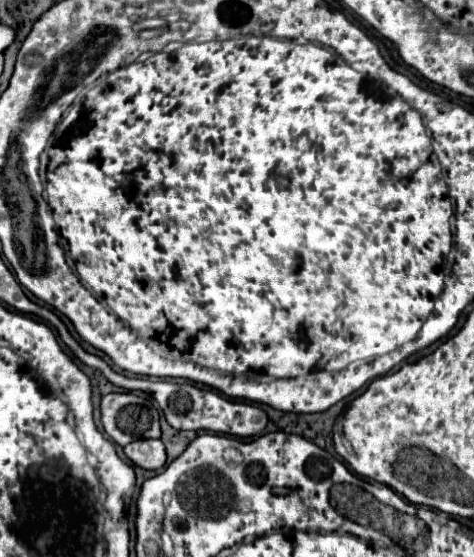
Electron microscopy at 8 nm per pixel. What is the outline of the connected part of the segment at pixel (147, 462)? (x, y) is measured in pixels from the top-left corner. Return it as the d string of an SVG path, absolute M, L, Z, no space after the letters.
M138 439L124 447L126 457L142 469L162 469L166 465L166 449L160 439Z

